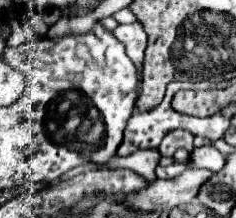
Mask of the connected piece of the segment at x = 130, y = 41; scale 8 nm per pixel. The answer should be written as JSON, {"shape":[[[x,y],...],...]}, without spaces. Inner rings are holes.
{"shape":[[[139,22],[117,26],[113,34],[115,34],[115,38],[117,38],[119,42],[123,42],[125,50],[127,50],[127,56],[129,56],[129,58],[133,60],[133,64],[137,66],[137,77],[139,78],[139,84],[136,90],[137,94],[139,95],[142,84],[141,58],[143,58],[143,52],[145,52],[147,34],[141,30],[141,24],[139,24]]]}

